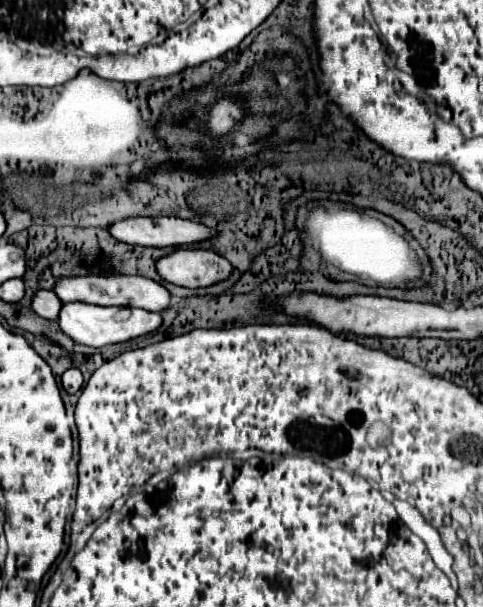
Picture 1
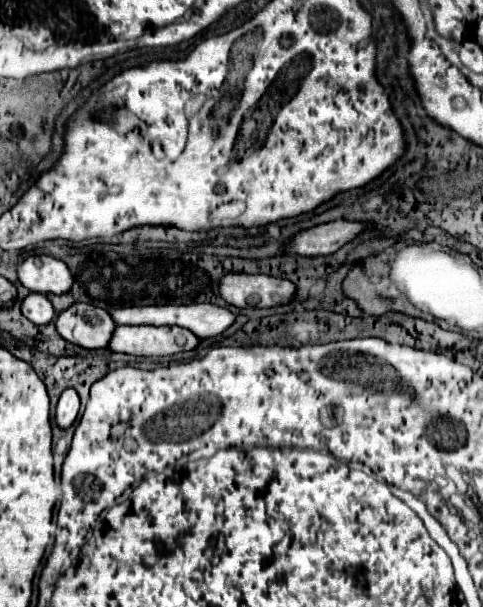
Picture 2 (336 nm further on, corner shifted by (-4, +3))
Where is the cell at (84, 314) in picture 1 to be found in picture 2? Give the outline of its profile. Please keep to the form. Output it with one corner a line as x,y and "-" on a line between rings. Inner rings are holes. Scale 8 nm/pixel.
118,326
110,348
132,356
172,356
190,352
200,340
180,326

